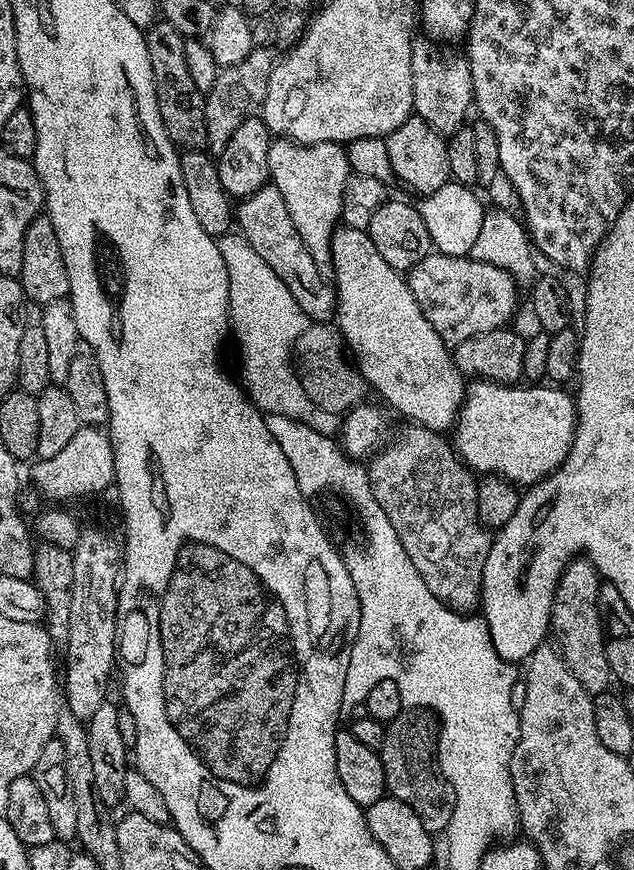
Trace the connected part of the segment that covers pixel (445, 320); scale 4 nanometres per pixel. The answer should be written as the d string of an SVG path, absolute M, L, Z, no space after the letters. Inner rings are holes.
M433 251L411 268L406 279L422 314L449 346L504 328L516 312L518 281L506 270L468 256L443 256Z

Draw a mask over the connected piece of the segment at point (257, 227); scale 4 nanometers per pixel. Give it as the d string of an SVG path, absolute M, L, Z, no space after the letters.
M269 182L263 184L254 194L243 197L234 212L239 231L254 246L254 250L266 261L266 266L286 282L294 302L302 306L309 321L328 322L333 319L336 310L336 289L333 281L319 272L310 250L303 244L302 238L291 222L286 203L278 186Z

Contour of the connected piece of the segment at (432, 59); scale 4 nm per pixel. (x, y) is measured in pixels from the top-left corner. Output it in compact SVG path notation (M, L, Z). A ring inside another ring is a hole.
M417 43L412 49L412 106L435 132L451 134L465 123L468 108L473 107L472 71L467 59L460 56L438 56L428 44Z

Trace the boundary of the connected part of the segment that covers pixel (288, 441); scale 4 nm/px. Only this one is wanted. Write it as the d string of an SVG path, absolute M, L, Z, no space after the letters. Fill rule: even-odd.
M266 414L265 420L274 442L278 442L282 454L286 454L286 462L290 462L290 470L294 470L294 478L298 478L298 486L305 496L315 497L315 492L320 492L329 485L332 488L335 486L348 488L352 494L371 490L367 471L363 467L358 468L354 465L357 463L349 459L343 447L333 437L318 434L318 430L296 419L286 418L285 415Z

